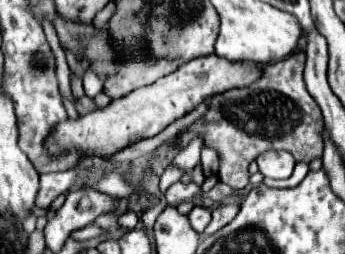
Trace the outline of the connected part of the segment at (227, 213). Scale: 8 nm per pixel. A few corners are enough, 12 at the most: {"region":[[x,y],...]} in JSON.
{"region":[[222,203],[212,209],[206,235],[216,233],[236,217],[240,205]]}

